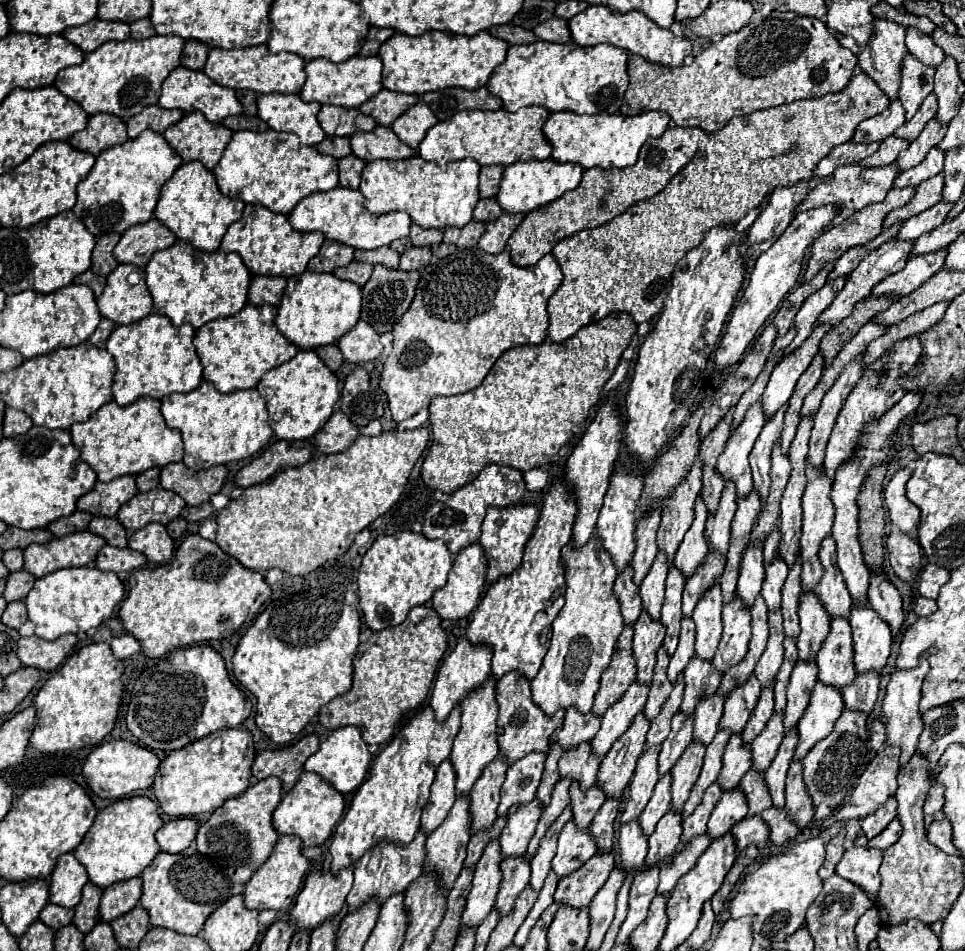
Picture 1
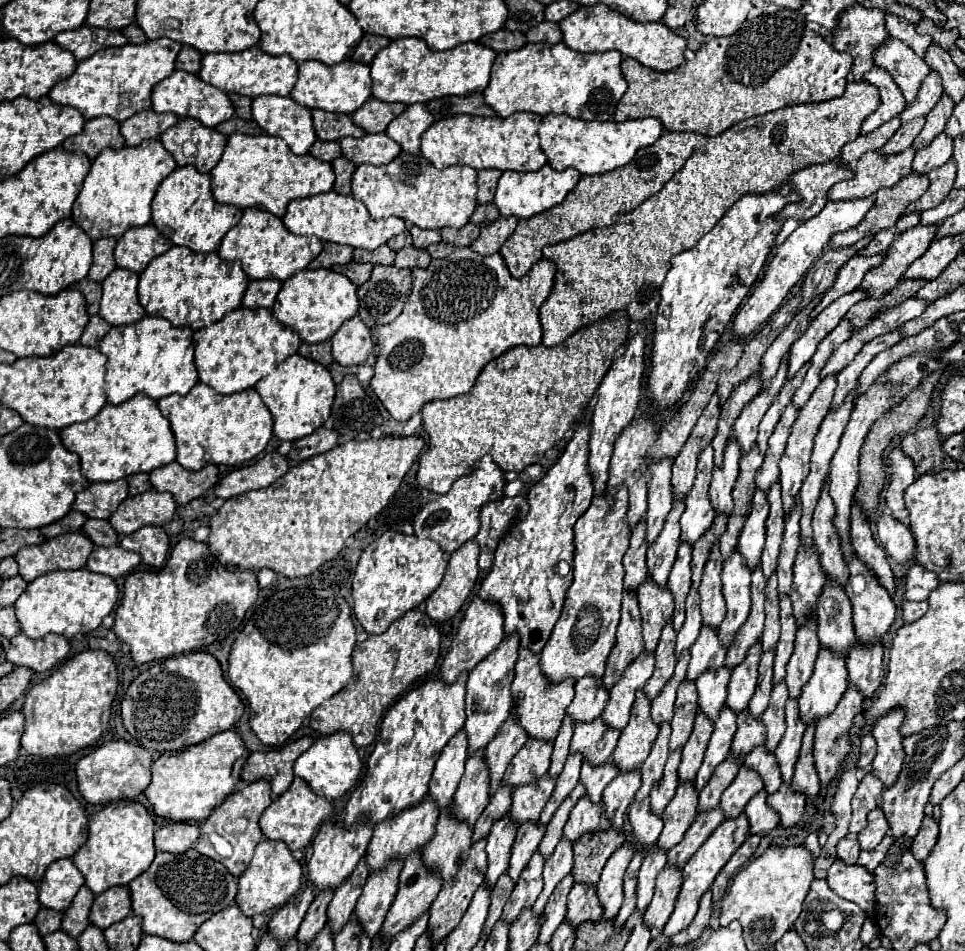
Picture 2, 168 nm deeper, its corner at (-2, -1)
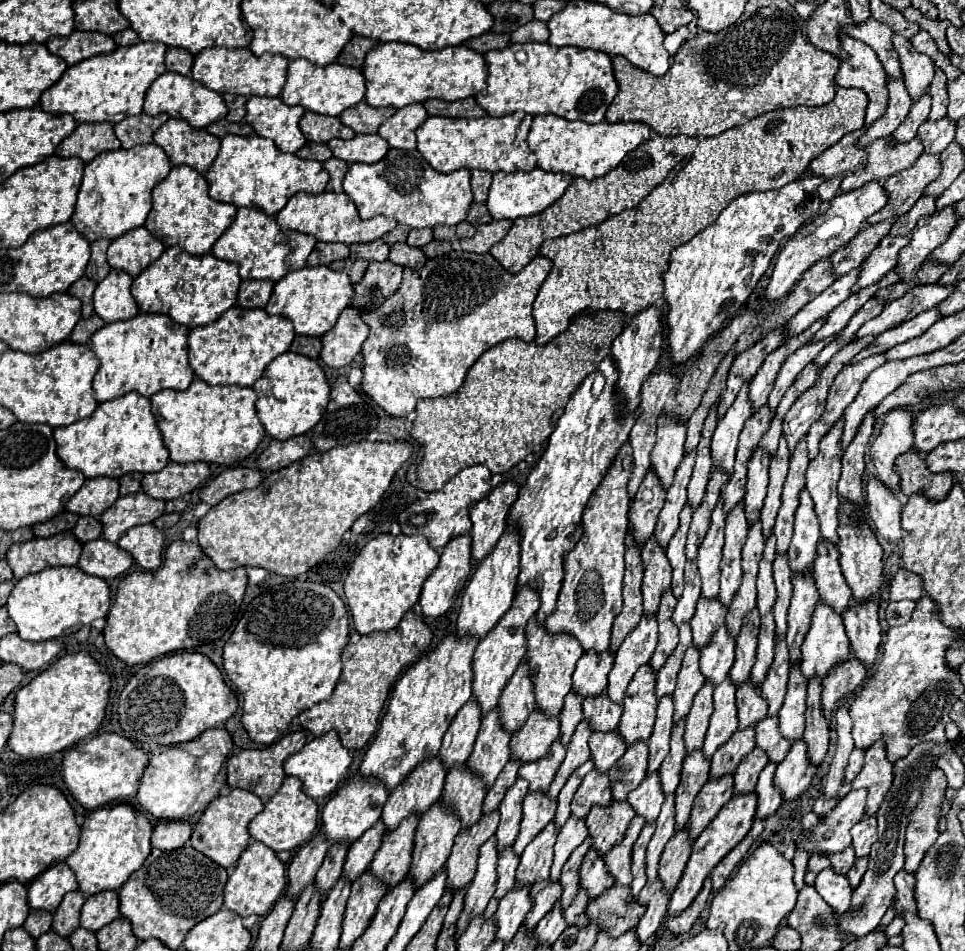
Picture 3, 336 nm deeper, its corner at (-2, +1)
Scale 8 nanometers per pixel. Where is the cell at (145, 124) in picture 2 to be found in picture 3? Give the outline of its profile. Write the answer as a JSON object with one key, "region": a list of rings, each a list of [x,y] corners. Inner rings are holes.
{"region":[[[140,113],[136,117],[128,117],[120,123],[116,123],[114,133],[120,139],[122,147],[130,149],[135,145],[152,143],[154,131],[166,121],[168,121],[168,117],[164,113],[156,115],[156,117]]]}

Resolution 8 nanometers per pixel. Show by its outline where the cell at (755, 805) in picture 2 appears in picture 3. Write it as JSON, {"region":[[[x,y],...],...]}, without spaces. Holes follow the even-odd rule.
{"region":[[[770,761],[762,773],[760,773],[760,779],[756,783],[756,793],[758,793],[758,811],[756,811],[756,817],[758,819],[766,819],[768,815],[772,815],[780,803],[782,803],[782,793],[780,789],[774,785],[774,771],[776,771],[776,765]]]}

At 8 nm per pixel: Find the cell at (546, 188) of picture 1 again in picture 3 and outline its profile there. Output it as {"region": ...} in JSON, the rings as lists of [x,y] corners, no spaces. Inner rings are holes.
{"region":[[[532,169],[528,173],[496,173],[488,191],[486,207],[492,219],[518,219],[518,217],[528,217],[534,213],[544,211],[550,203],[554,203],[562,193],[568,189],[570,181],[574,177],[566,173],[546,173],[542,169]]]}

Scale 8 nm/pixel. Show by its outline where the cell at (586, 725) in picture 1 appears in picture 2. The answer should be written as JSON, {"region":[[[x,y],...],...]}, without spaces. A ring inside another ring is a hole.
{"region":[[[586,677],[578,681],[574,689],[576,689],[576,695],[570,707],[566,709],[566,715],[572,717],[574,723],[582,723],[582,721],[588,723],[588,721],[598,719],[608,705],[608,693],[606,689],[602,689],[602,681],[594,685],[594,679]]]}

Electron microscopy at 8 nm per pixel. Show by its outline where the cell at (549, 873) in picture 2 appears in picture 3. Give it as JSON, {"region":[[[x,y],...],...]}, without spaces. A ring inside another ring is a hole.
{"region":[[[570,815],[570,819],[562,825],[562,829],[558,833],[558,841],[554,847],[554,863],[550,869],[550,879],[558,879],[560,869],[564,867],[566,859],[586,837],[588,837],[588,827],[586,827],[584,819]]]}

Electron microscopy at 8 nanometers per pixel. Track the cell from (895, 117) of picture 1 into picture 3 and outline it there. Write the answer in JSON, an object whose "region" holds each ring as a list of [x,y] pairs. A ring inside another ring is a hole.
{"region":[[[842,31],[838,37],[842,49],[848,53],[848,59],[840,59],[840,69],[834,81],[838,87],[856,87],[868,95],[870,103],[866,109],[866,127],[870,127],[886,109],[886,73],[882,71],[882,63],[878,63],[878,57],[874,51],[870,51],[870,47]]]}

